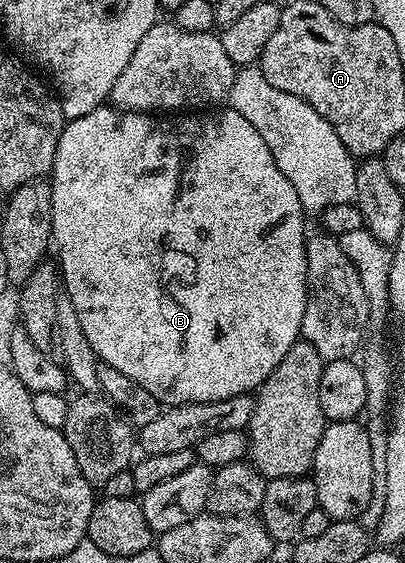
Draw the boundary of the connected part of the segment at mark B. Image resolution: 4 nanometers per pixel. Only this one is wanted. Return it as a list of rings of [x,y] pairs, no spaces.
[[[103,105],[92,109],[92,113],[84,113],[84,117],[76,117],[63,126],[60,133],[60,145],[56,145],[52,178],[49,180],[52,189],[52,229],[54,230],[52,243],[56,251],[58,247],[59,260],[57,259],[57,262],[60,264],[60,279],[64,284],[65,294],[72,301],[72,305],[80,317],[84,337],[88,337],[88,342],[92,344],[92,349],[97,353],[101,362],[112,365],[112,369],[120,369],[120,373],[124,373],[124,377],[132,377],[132,381],[136,381],[136,385],[148,389],[148,393],[152,393],[152,397],[156,397],[159,404],[162,405],[224,401],[228,397],[257,392],[258,388],[272,373],[272,369],[276,369],[276,365],[280,365],[280,361],[284,361],[284,353],[288,353],[288,349],[292,349],[292,345],[299,342],[301,336],[301,321],[304,318],[307,298],[307,212],[302,206],[300,197],[296,197],[296,189],[292,189],[292,181],[288,181],[288,177],[284,177],[284,173],[280,173],[276,161],[272,161],[272,152],[268,149],[268,145],[264,145],[264,137],[260,137],[260,133],[256,133],[254,126],[249,121],[244,121],[244,117],[240,117],[240,113],[236,113],[233,109],[218,110],[222,109],[210,109],[205,113],[182,113],[177,117],[159,117],[154,113],[121,111],[113,105]]]

